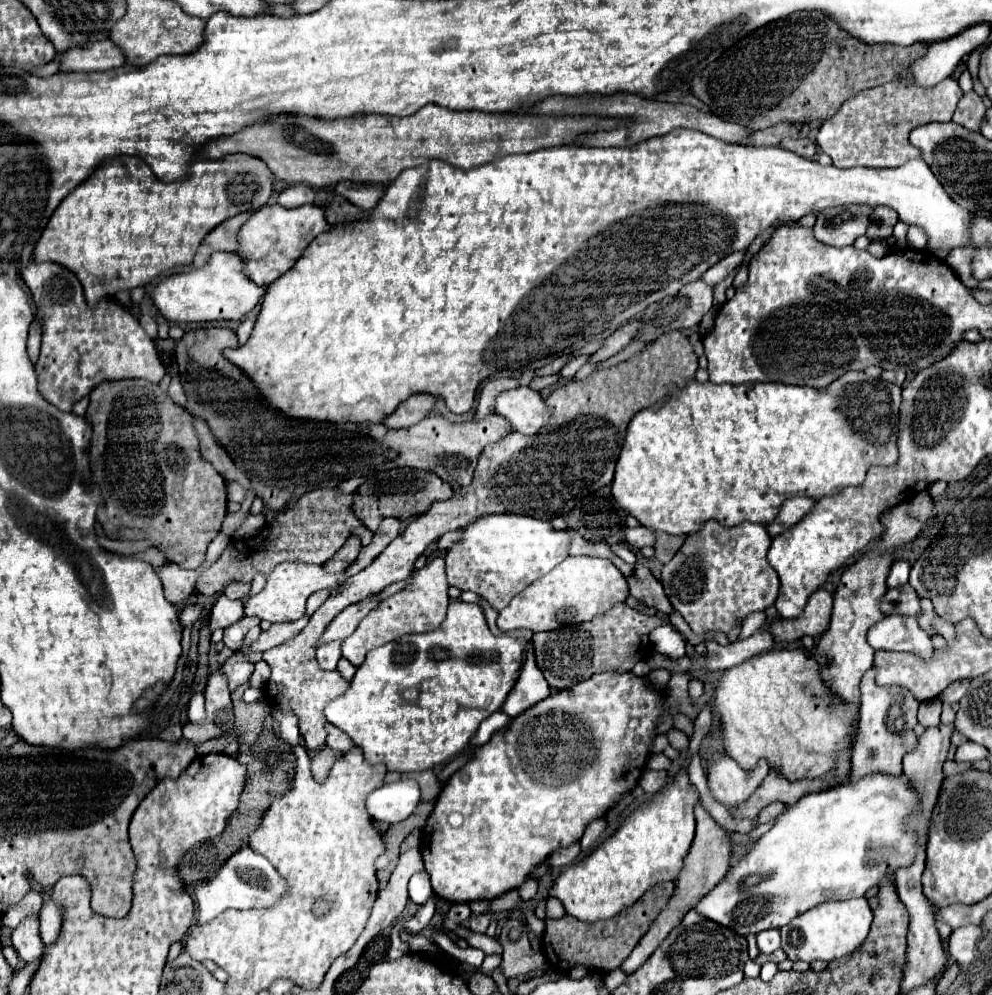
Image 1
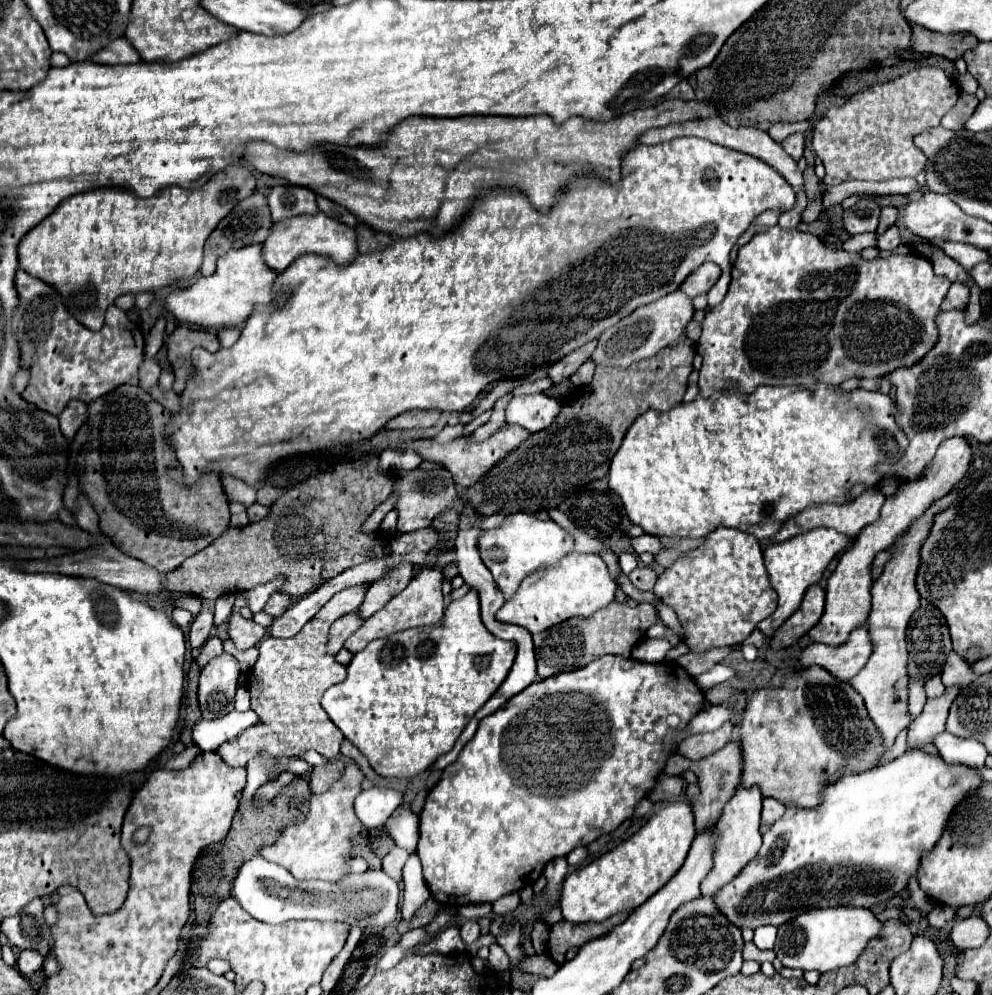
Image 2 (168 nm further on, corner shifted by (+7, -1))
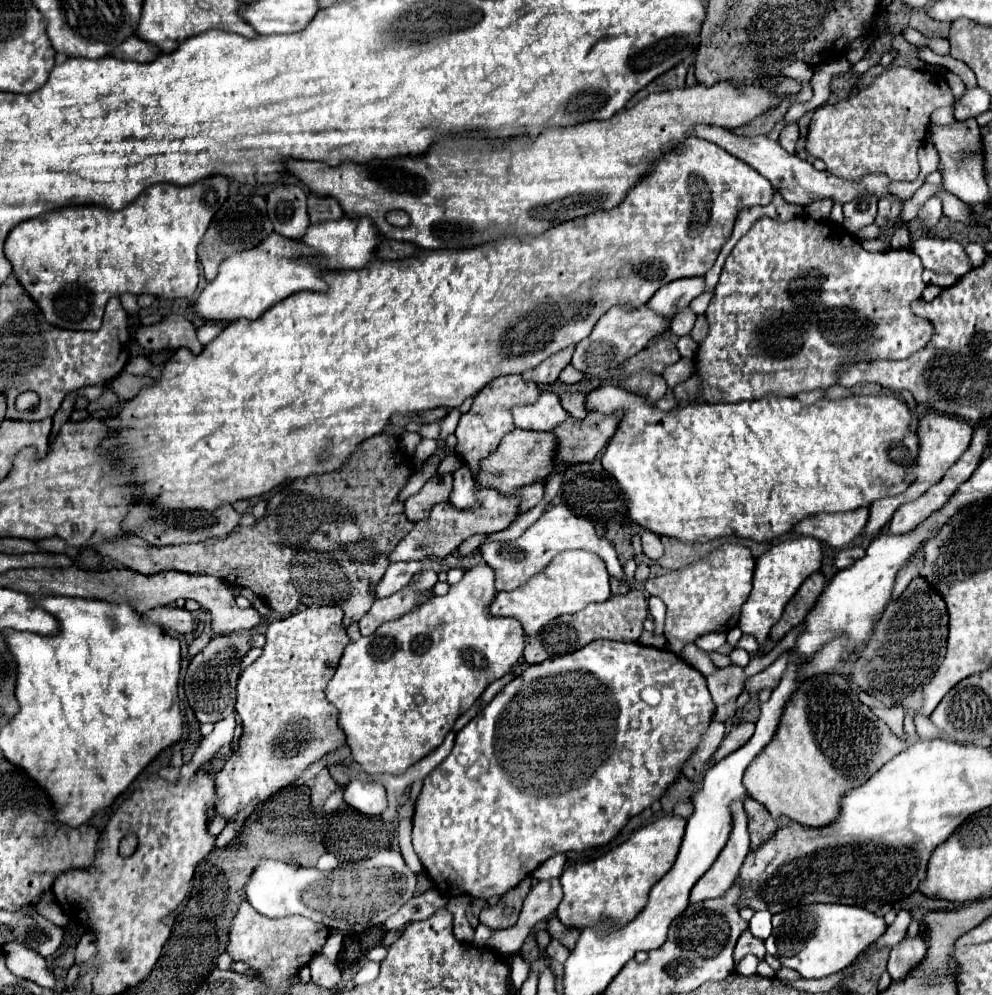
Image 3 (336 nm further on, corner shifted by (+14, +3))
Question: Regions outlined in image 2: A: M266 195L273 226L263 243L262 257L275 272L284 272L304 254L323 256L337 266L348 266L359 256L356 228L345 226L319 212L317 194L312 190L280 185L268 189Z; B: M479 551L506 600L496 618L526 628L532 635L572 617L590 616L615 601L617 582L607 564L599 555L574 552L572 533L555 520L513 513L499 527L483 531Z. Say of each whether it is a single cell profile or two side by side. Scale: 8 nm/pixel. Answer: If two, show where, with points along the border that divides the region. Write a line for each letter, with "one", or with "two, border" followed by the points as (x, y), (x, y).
A: two, border (318, 211), (314, 214), (293, 215), (273, 223)
B: two, border (573, 551), (569, 551), (552, 565), (529, 574), (519, 584), (517, 590), (506, 600)

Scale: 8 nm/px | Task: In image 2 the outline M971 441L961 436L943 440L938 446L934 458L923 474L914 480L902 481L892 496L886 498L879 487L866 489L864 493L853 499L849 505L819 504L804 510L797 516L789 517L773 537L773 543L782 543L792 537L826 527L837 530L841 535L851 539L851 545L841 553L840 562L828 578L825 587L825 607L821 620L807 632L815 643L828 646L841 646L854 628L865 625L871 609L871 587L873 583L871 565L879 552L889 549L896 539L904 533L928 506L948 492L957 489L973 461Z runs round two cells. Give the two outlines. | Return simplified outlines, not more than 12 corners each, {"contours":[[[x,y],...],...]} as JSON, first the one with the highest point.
{"contours":[[[943,440],[841,553],[815,643],[841,646],[871,609],[871,565],[957,489],[971,441]],[[866,489],[849,505],[819,504],[789,517],[773,543],[820,527],[853,540],[886,497]]]}

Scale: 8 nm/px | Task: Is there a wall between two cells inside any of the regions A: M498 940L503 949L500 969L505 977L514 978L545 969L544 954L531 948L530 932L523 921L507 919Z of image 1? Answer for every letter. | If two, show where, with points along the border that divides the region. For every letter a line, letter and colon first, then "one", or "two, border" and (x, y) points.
A: one

